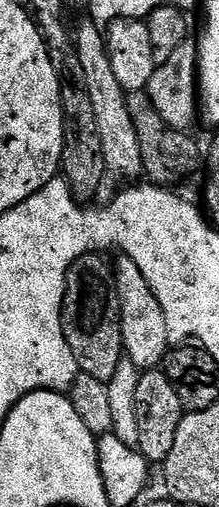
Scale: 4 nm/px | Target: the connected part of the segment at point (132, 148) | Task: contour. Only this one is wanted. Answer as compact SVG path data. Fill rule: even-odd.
M89 18L83 20L72 39L74 48L78 51L80 66L84 66L84 82L88 82L88 94L92 97L92 111L96 114L96 127L100 130L100 147L104 150L104 166L113 179L115 176L118 180L126 180L122 182L134 182L143 175L142 155L136 126L132 126L132 114L128 114L128 93L122 89L112 71L103 29Z

